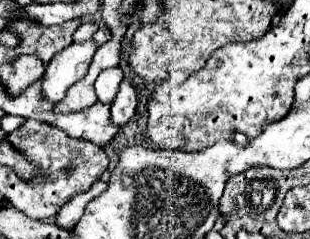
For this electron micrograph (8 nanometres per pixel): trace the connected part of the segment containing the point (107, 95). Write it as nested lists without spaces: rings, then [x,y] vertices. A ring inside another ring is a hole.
[[[107,69],[107,71],[101,71],[101,75],[97,77],[95,81],[95,93],[97,93],[97,99],[99,101],[105,101],[105,103],[111,103],[117,89],[119,89],[119,83],[123,79],[123,71],[121,69]]]

